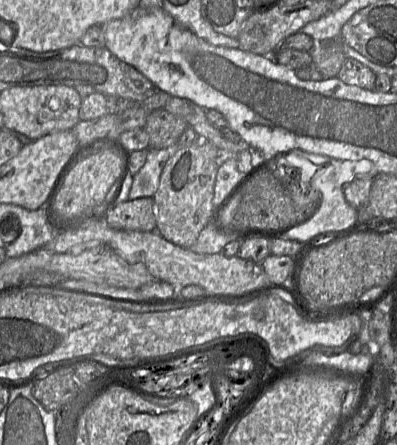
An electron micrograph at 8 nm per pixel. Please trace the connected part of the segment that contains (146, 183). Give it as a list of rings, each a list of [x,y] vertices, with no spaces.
[[[150,147],[144,166],[132,177],[129,200],[142,197],[153,197],[156,193],[160,177],[171,156],[172,149],[155,149]]]

